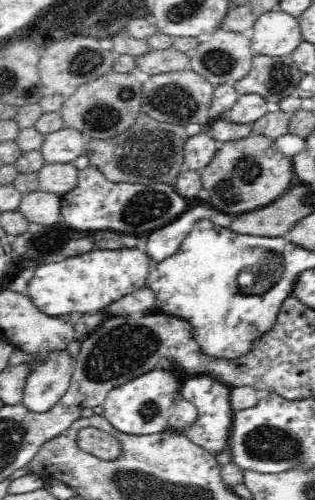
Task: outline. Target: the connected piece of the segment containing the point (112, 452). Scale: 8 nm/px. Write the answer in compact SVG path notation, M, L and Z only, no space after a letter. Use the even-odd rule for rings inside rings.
M84 428L79 431L78 445L81 450L98 456L101 460L115 460L121 454L121 443L113 435L97 428Z

